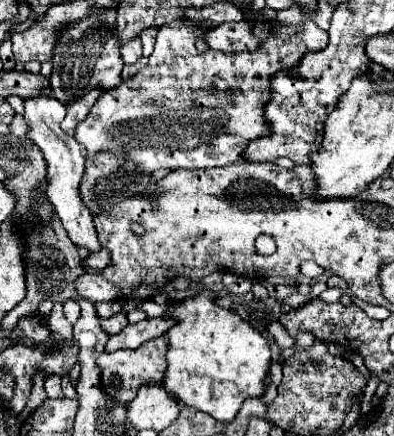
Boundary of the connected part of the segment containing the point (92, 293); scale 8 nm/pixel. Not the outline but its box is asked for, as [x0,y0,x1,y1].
[75,272,119,302]

